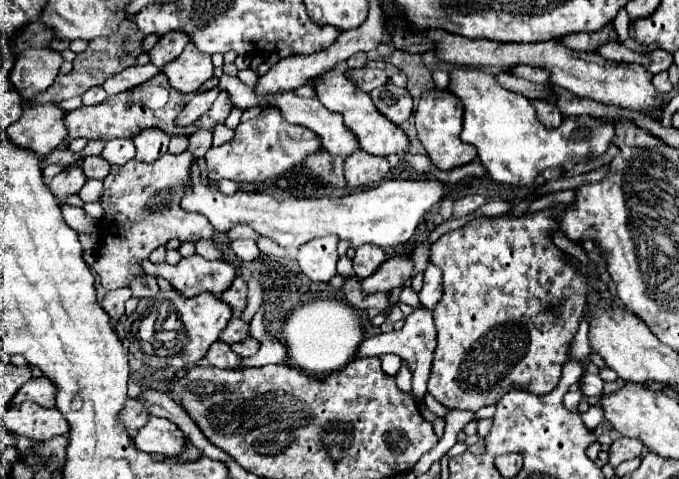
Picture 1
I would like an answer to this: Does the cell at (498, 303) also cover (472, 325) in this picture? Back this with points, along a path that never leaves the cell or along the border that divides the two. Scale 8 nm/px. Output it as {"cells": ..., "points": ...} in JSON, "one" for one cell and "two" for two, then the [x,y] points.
{"cells":"one","points":[[486,318]]}

